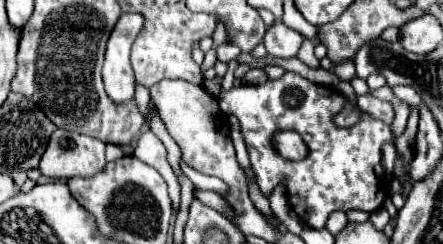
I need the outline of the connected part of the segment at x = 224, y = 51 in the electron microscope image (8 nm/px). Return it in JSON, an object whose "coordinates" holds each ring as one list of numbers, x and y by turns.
{"coordinates":[[225,42,217,48,217,60,228,63,237,58,240,53,240,49,235,44]]}

